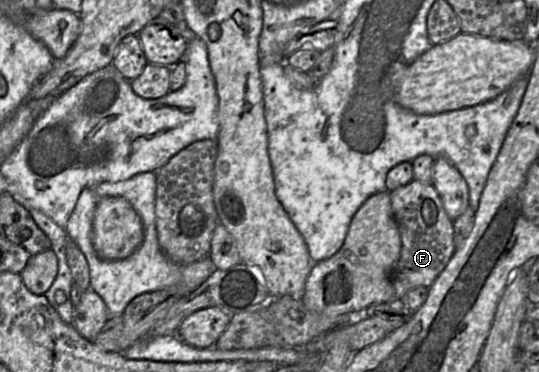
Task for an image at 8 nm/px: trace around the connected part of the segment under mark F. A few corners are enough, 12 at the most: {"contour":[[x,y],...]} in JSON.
{"contour":[[431,183],[390,191],[402,248],[396,300],[429,288],[455,252]]}

